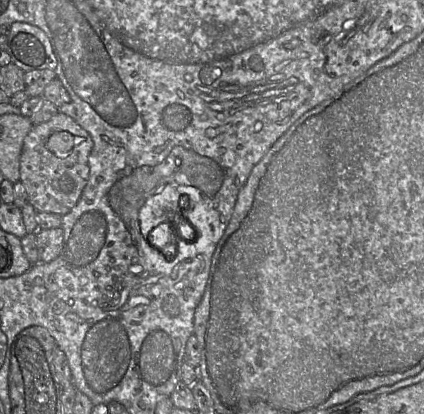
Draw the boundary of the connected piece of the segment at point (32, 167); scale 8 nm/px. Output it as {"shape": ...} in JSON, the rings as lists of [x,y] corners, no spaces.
{"shape":[[[58,112],[47,122],[34,125],[26,135],[20,157],[20,181],[28,195],[28,203],[37,212],[54,213],[60,216],[69,213],[78,203],[89,178],[89,156],[93,141],[89,133],[74,119]]]}

